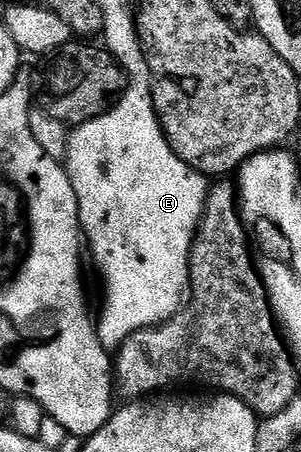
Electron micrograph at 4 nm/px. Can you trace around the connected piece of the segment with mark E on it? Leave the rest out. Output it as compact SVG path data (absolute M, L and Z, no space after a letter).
M135 62L135 75L129 79L123 97L100 118L74 127L65 159L67 175L77 192L79 220L89 243L89 254L95 257L107 289L97 325L99 339L108 348L119 348L137 331L160 326L179 313L189 290L191 247L207 206L208 179L171 147L155 110L151 82L149 64Z

